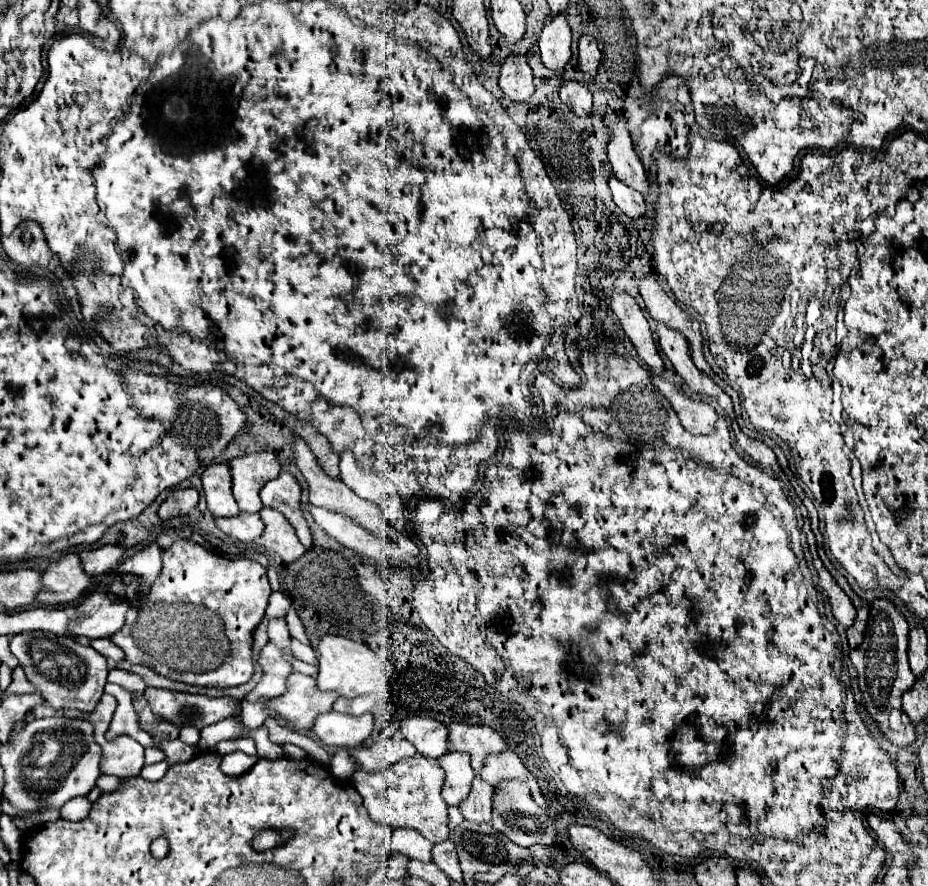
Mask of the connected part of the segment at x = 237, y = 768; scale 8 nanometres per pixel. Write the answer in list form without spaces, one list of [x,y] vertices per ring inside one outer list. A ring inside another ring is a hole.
[[[233,752],[229,756],[223,756],[220,764],[221,770],[228,776],[241,776],[245,774],[253,764],[257,762],[257,756],[247,756],[243,752]]]

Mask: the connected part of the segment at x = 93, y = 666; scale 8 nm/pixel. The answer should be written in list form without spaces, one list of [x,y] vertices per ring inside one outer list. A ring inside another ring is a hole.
[[[17,634],[11,638],[11,652],[19,658],[29,682],[39,690],[43,700],[55,710],[75,708],[81,712],[93,712],[103,696],[107,684],[109,664],[91,646],[83,646],[69,636],[55,634]]]

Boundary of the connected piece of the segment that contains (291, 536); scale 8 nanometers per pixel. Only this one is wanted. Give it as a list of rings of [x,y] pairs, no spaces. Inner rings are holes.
[[[263,508],[261,518],[265,522],[265,532],[255,540],[257,546],[263,546],[269,552],[279,554],[285,562],[295,562],[305,554],[303,544],[299,542],[293,526],[287,522],[287,518],[273,510],[273,508]]]

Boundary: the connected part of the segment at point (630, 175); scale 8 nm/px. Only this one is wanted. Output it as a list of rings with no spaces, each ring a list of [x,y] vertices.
[[[623,122],[611,124],[611,142],[609,142],[607,150],[609,150],[609,162],[613,166],[615,176],[623,184],[631,186],[633,190],[639,190],[641,194],[647,194],[649,192],[647,172],[645,172],[639,156],[633,150],[629,132],[627,132]]]

